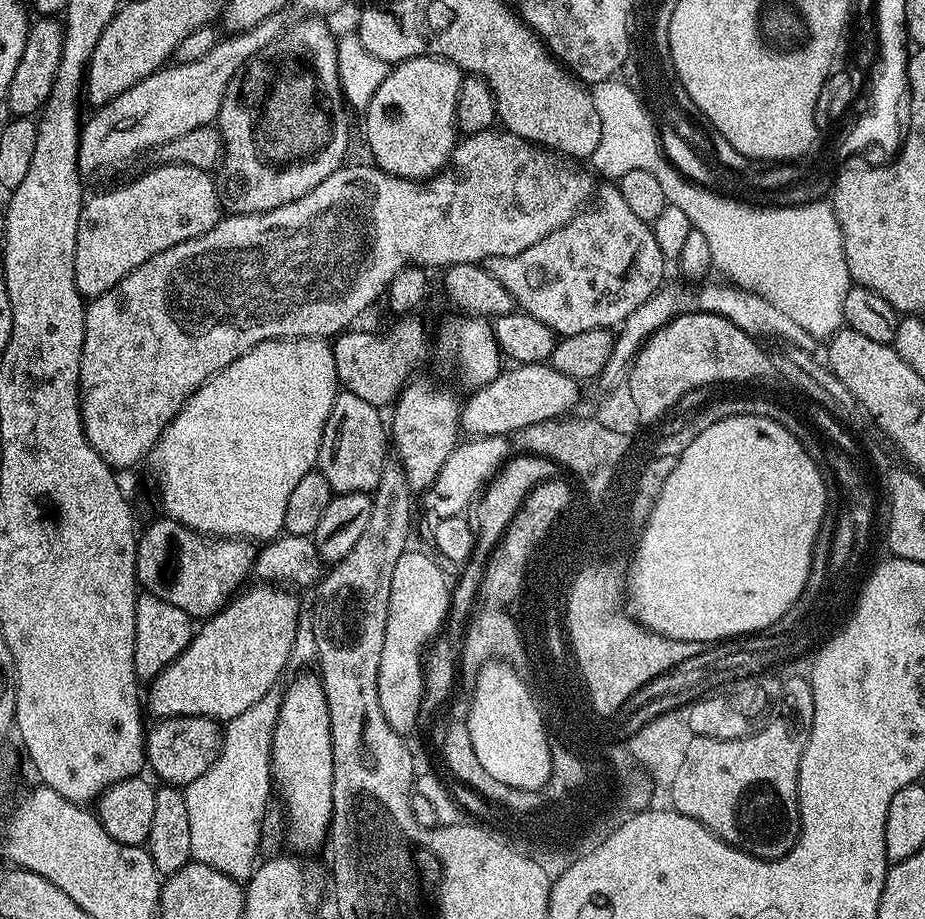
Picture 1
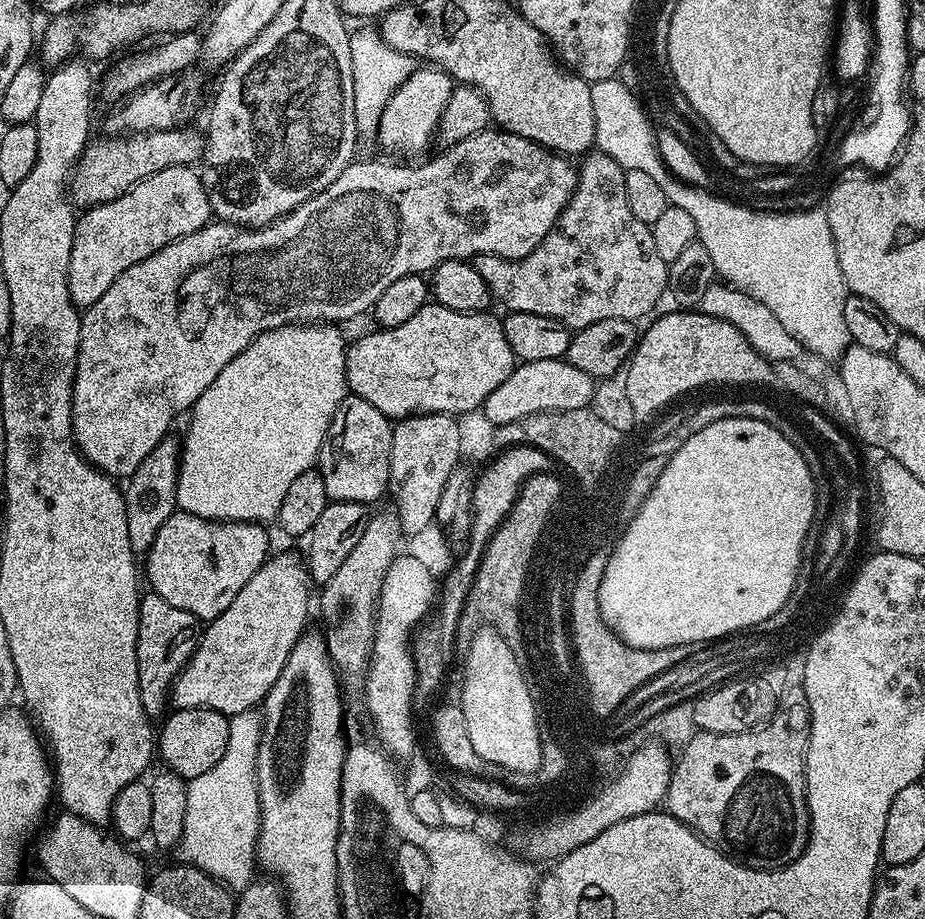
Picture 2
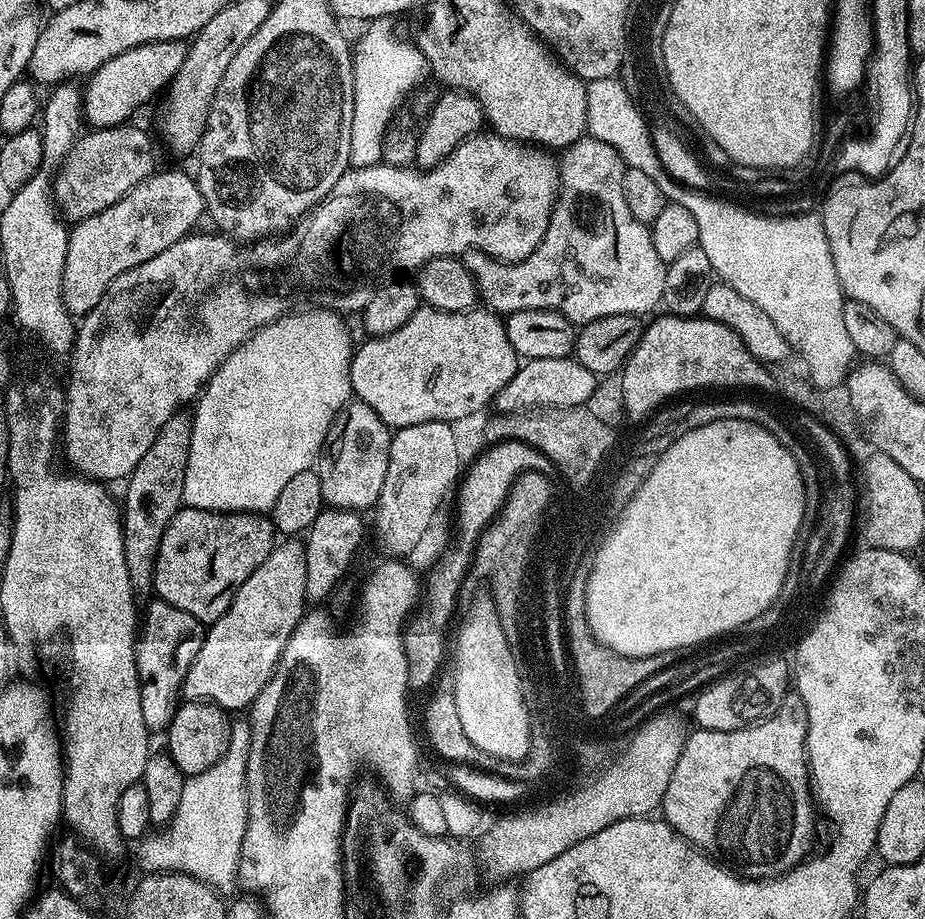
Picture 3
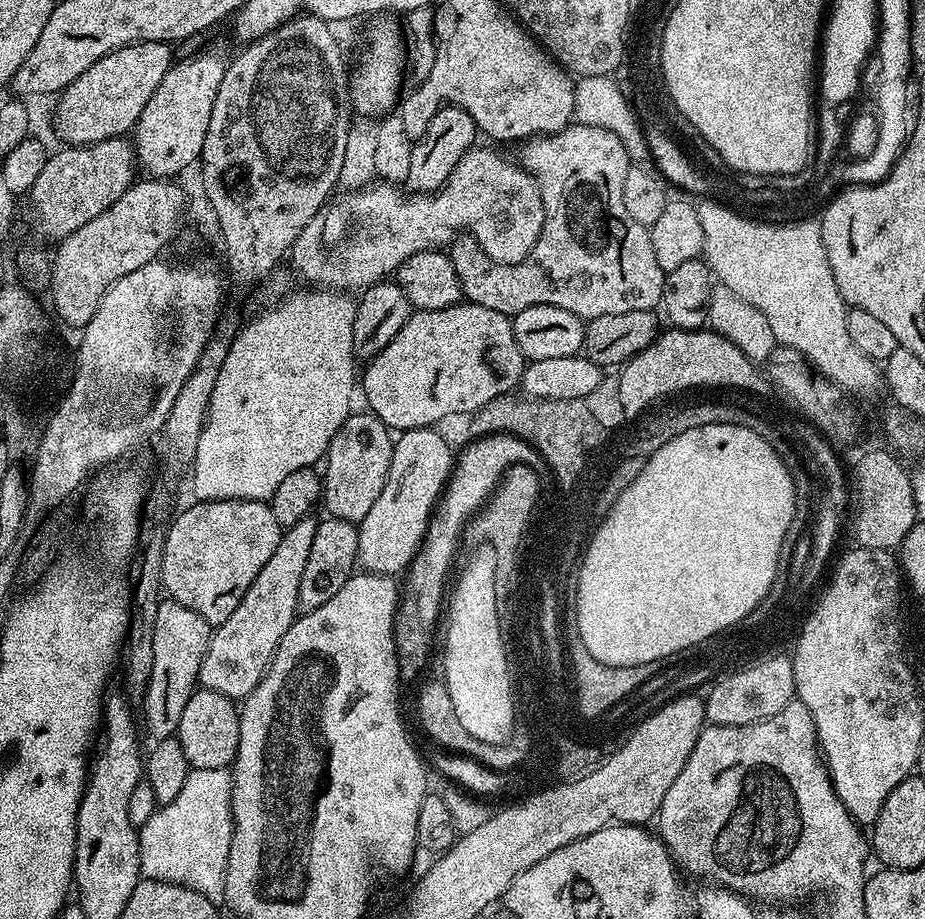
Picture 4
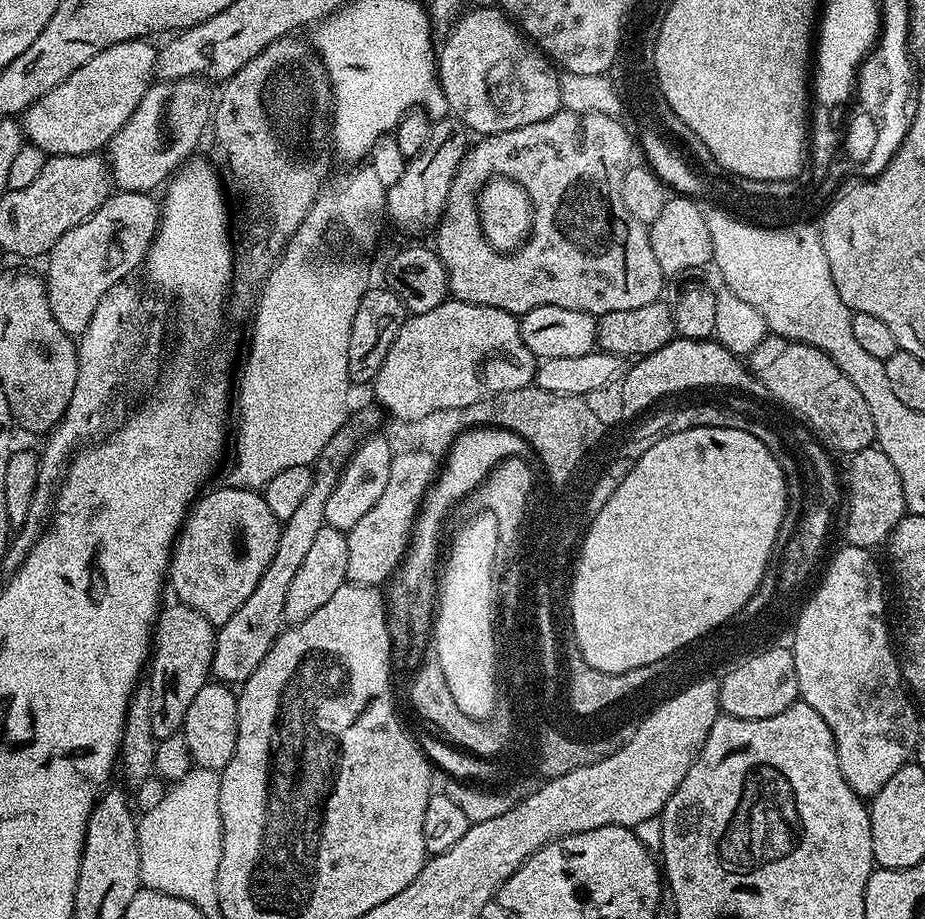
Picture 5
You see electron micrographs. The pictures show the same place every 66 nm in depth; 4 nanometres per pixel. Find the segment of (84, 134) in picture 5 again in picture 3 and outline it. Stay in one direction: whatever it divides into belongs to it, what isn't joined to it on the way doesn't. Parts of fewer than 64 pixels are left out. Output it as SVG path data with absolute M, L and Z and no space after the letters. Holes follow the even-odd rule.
M159 40L149 44L139 44L106 62L97 72L87 77L82 88L82 116L85 121L89 120L92 128L112 128L115 124L125 123L132 115L147 102L151 96L158 92L163 93L173 78L182 70L182 62L186 62L188 44L183 40Z

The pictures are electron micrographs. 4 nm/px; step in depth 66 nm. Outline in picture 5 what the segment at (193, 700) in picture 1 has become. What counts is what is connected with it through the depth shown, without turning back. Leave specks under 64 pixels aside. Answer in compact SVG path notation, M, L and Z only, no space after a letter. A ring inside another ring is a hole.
M345 426L326 442L322 454L316 460L312 473L312 485L306 493L304 501L298 505L298 510L288 520L283 521L278 538L278 550L274 550L274 558L270 558L270 566L266 566L266 574L258 578L258 586L254 586L254 594L242 602L238 610L234 610L234 618L219 625L214 646L211 675L217 681L229 686L239 686L258 670L258 662L266 658L270 646L280 637L285 627L284 610L286 608L286 593L290 591L290 582L294 582L294 574L302 567L302 561L310 546L314 543L318 530L325 528L324 515L326 502L330 494L334 494L334 486L338 482L345 464L356 451L358 435L352 426Z

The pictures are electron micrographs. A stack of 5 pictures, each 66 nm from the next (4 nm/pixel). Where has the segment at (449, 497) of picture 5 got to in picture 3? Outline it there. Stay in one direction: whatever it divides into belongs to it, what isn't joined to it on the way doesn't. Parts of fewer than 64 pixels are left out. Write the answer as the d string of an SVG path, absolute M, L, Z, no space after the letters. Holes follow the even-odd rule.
M500 440L497 444L487 445L483 451L469 468L467 465L455 493L456 545L446 549L440 561L429 570L428 577L425 580L423 577L422 603L404 626L408 687L412 690L426 687L444 664L444 635L452 615L453 620L457 615L460 590L472 566L473 553L485 528L496 519L506 502L512 483L524 473L540 473L550 468L550 458L546 458L546 454L521 440Z

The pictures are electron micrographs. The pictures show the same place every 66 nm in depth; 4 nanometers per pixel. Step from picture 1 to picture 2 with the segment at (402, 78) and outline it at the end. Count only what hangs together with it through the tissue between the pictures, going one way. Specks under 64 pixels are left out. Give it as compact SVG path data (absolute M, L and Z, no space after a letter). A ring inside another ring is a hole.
M435 66L420 67L413 70L413 72L396 87L396 91L392 93L392 97L386 102L386 106L380 115L380 125L376 131L375 139L377 141L380 140L381 146L388 152L420 152L428 143L433 143L436 135L436 127L440 121L440 115L452 93L454 81L447 72Z

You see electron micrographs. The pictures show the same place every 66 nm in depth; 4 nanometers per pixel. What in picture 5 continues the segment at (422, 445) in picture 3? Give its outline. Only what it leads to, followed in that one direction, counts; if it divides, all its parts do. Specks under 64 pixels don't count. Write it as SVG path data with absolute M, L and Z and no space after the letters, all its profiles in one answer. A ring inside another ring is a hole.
M400 450L393 455L386 490L379 496L378 502L374 502L374 507L346 534L346 570L351 583L375 588L387 585L392 579L401 567L400 559L408 548L408 539L411 538L412 527L416 524L416 511L419 508L421 511L428 488L436 479L437 471L437 457L431 456L428 452Z

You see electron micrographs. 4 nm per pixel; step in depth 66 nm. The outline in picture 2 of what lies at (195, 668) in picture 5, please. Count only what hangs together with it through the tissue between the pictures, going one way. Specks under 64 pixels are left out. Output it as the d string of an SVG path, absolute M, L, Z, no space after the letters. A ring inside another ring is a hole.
M148 590L140 598L140 621L138 622L138 642L136 657L138 658L138 686L144 713L149 718L156 715L170 700L172 686L176 677L188 665L188 659L196 653L196 645L202 635L201 621L186 610L178 610L178 606L170 606L166 598Z

